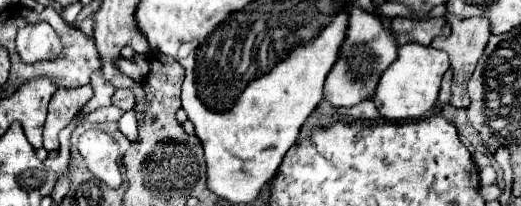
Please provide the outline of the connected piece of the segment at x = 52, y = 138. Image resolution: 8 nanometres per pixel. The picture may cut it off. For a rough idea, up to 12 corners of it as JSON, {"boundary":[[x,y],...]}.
{"boundary":[[92,87],[58,89],[48,107],[44,149],[92,99]]}

